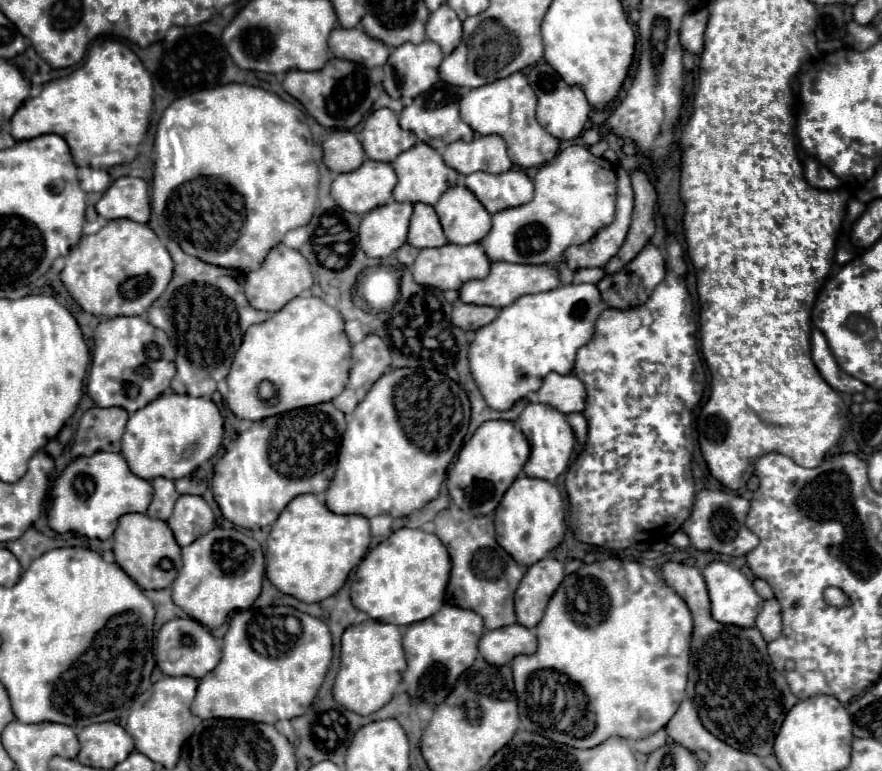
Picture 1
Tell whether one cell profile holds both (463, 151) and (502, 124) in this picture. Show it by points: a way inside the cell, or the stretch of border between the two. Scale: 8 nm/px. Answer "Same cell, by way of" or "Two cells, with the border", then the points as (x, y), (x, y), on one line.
Two cells, with the border (476, 135), (497, 134), (498, 136), (503, 137), (507, 144), (508, 156), (511, 157), (511, 161), (513, 162), (514, 168)

